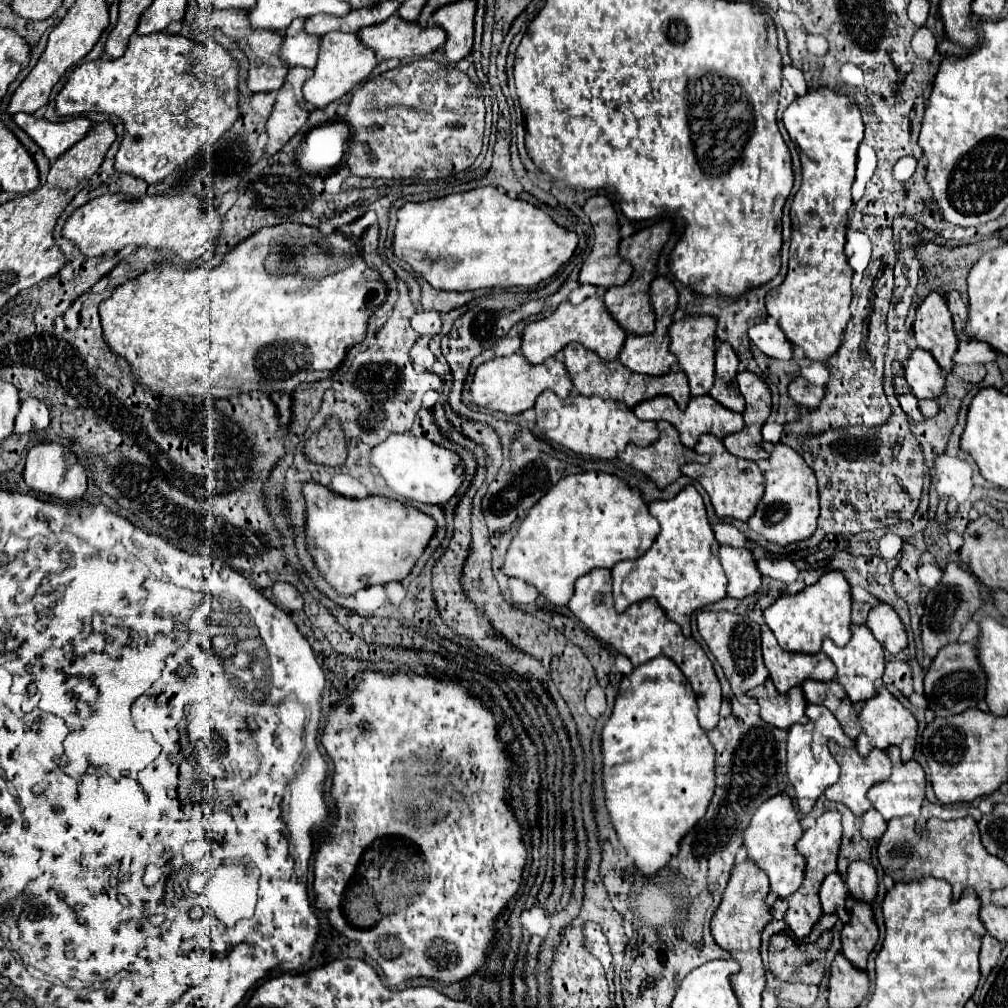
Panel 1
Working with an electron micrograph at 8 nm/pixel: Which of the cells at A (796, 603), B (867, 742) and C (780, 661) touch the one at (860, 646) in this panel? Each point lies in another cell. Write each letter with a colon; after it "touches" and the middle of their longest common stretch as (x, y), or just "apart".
A: touches (834, 643)
B: touches (872, 695)
C: touches (831, 661)

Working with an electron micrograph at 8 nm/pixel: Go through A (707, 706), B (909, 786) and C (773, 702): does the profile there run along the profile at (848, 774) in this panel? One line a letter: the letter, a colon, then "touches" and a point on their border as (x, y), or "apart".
A: apart
B: touches (881, 782)
C: apart

